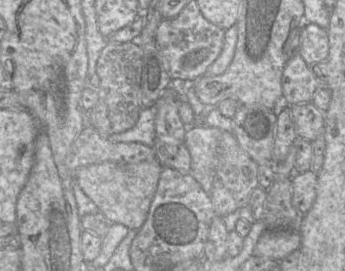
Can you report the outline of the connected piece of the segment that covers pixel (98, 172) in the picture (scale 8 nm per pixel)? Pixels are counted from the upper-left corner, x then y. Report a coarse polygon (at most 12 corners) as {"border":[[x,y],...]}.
{"border":[[101,162],[74,182],[112,223],[139,230],[163,167]]}

